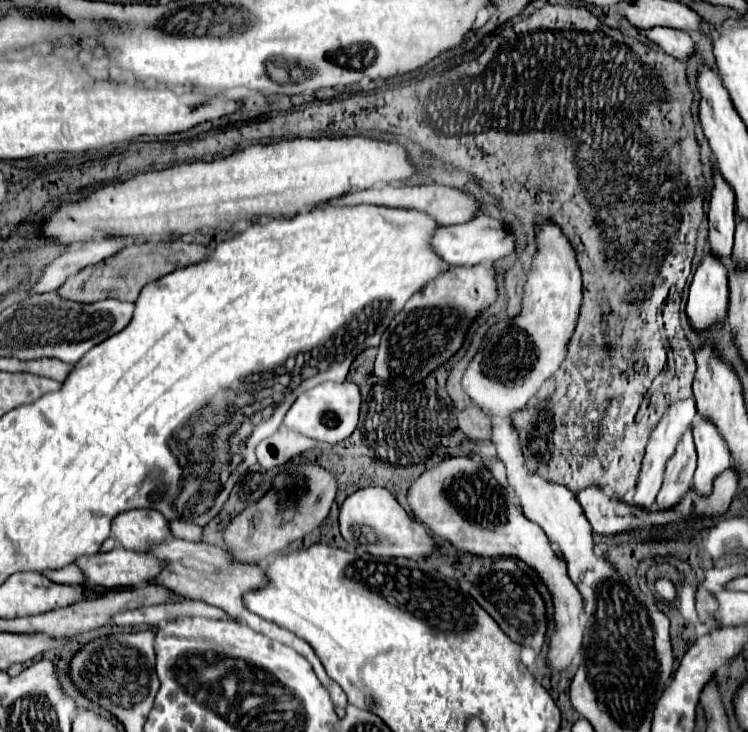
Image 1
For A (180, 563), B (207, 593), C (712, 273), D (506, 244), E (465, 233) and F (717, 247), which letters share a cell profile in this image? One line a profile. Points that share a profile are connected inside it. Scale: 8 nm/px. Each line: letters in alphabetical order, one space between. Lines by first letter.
A B
C
D E
F

